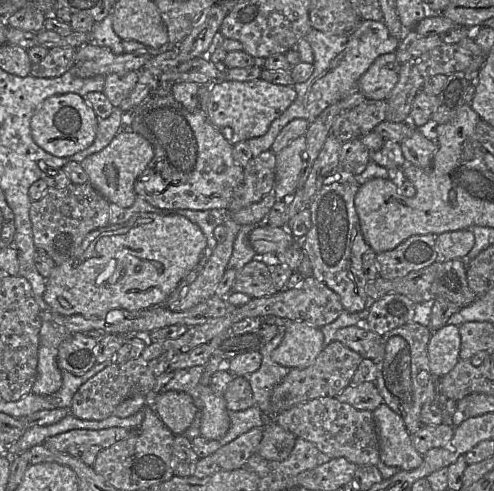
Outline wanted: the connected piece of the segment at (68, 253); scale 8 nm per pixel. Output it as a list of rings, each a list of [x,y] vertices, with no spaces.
[[[89,182],[84,184],[70,183],[68,186],[60,189],[48,187],[42,198],[32,201],[30,207],[34,244],[37,249],[46,251],[56,265],[69,259],[90,232],[107,226],[109,218],[110,202],[96,191]]]

